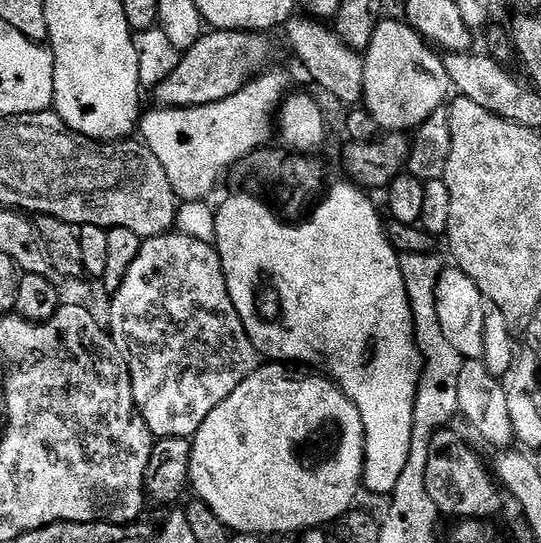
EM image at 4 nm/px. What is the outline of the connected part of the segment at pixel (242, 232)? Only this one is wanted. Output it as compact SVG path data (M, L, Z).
M351 181L343 182L329 186L328 196L326 191L315 204L316 212L308 223L297 227L283 223L262 200L252 195L232 195L216 211L214 246L220 254L230 301L234 301L238 317L244 326L259 325L260 339L258 335L255 350L259 354L261 351L268 361L283 361L288 365L309 363L312 366L309 368L337 383L346 397L354 401L364 426L363 490L388 497L394 485L398 485L401 464L392 463L388 455L380 455L380 427L396 423L401 436L412 434L412 410L422 364L416 350L416 329L412 325L400 255L387 237L385 220L380 220L375 205L361 188Z

